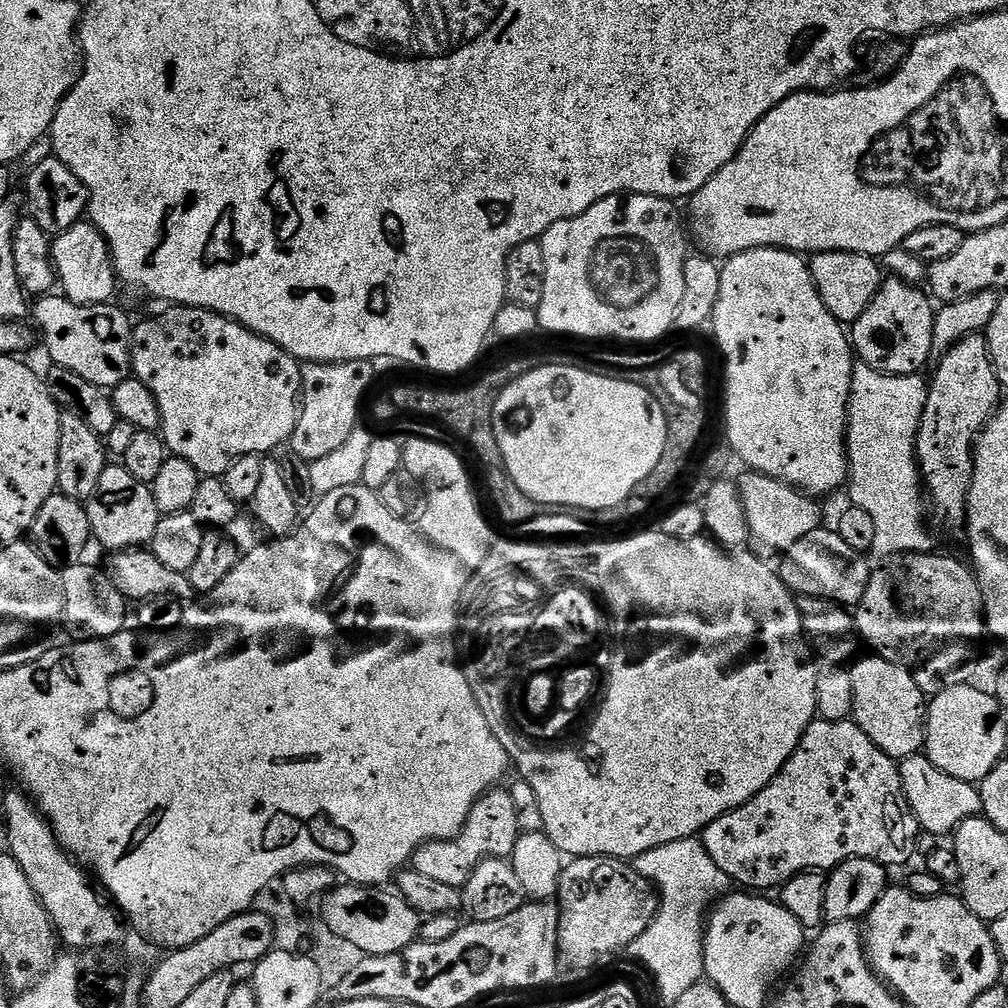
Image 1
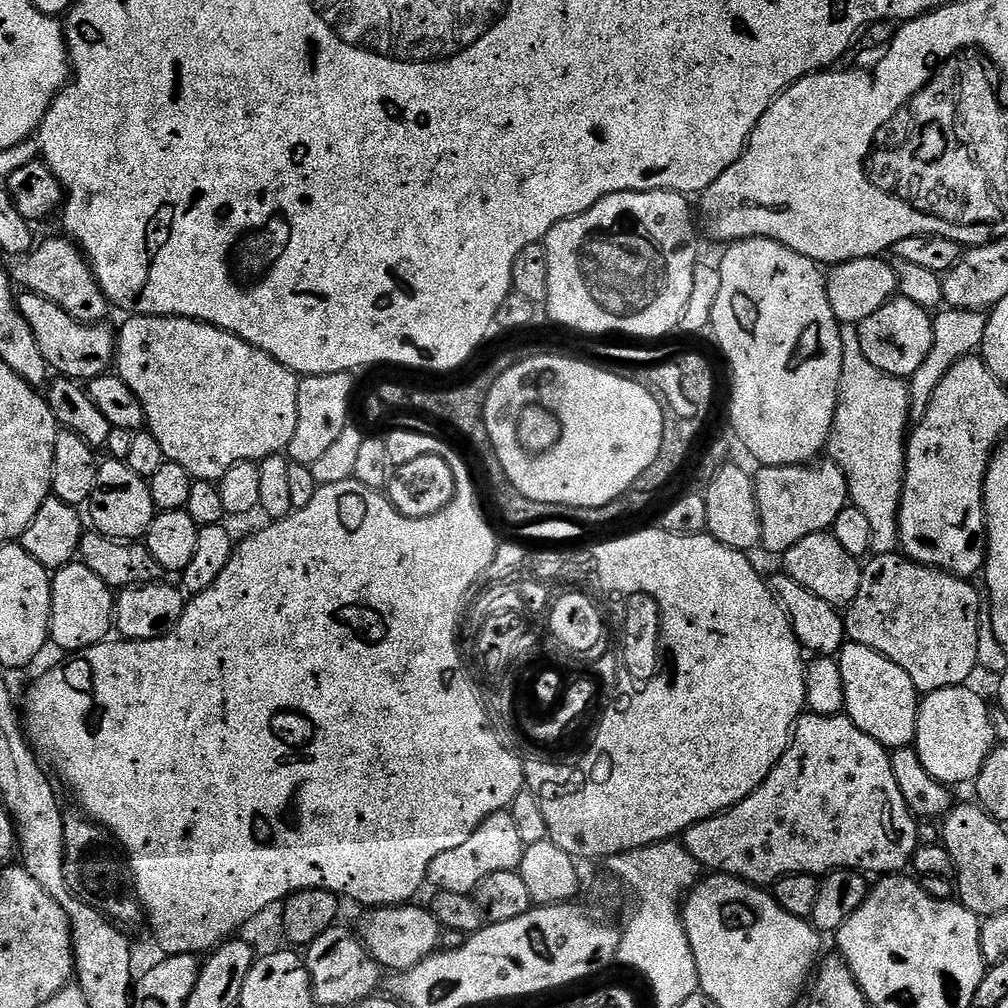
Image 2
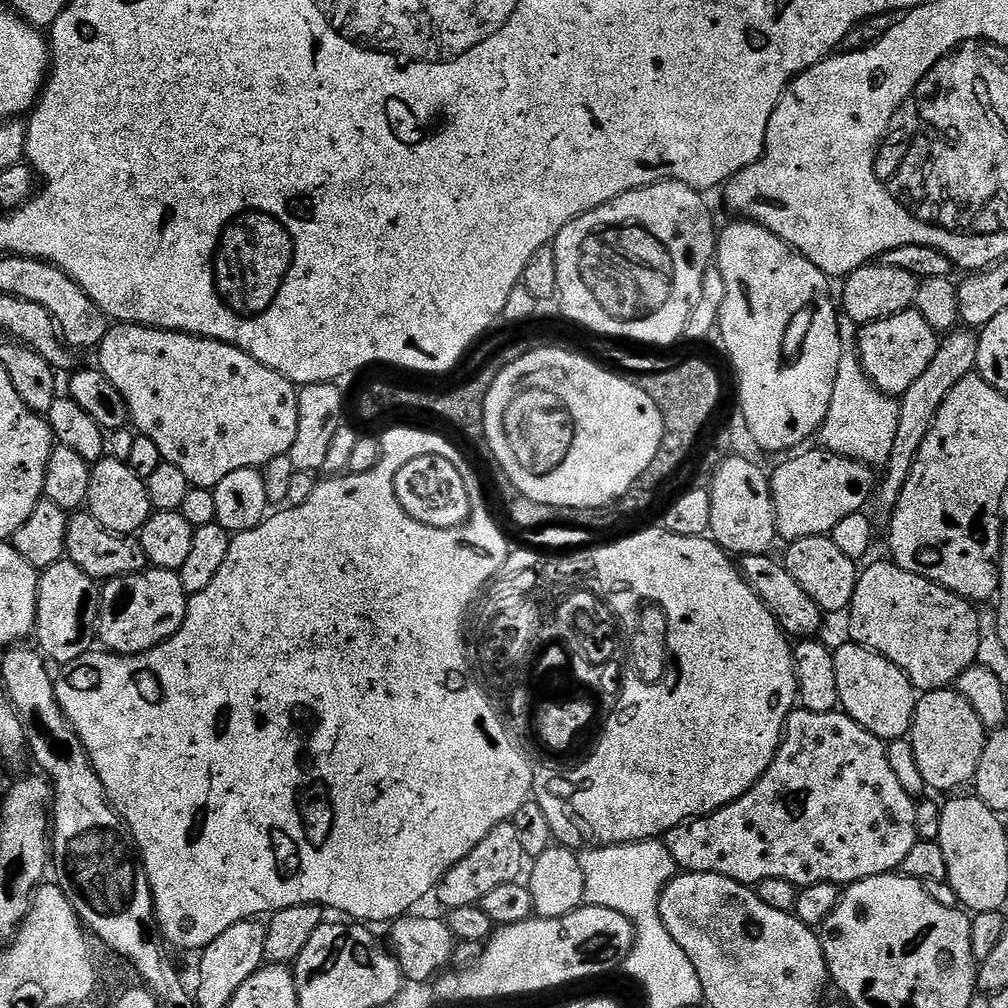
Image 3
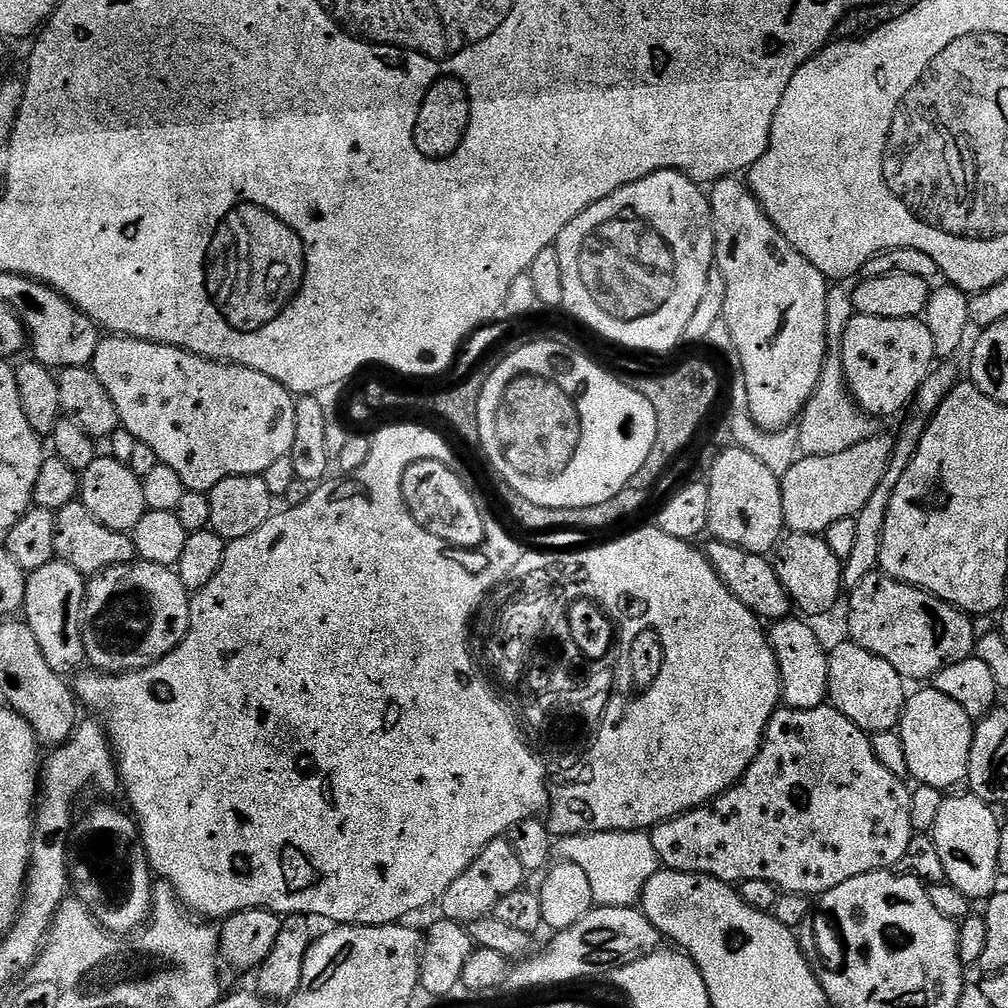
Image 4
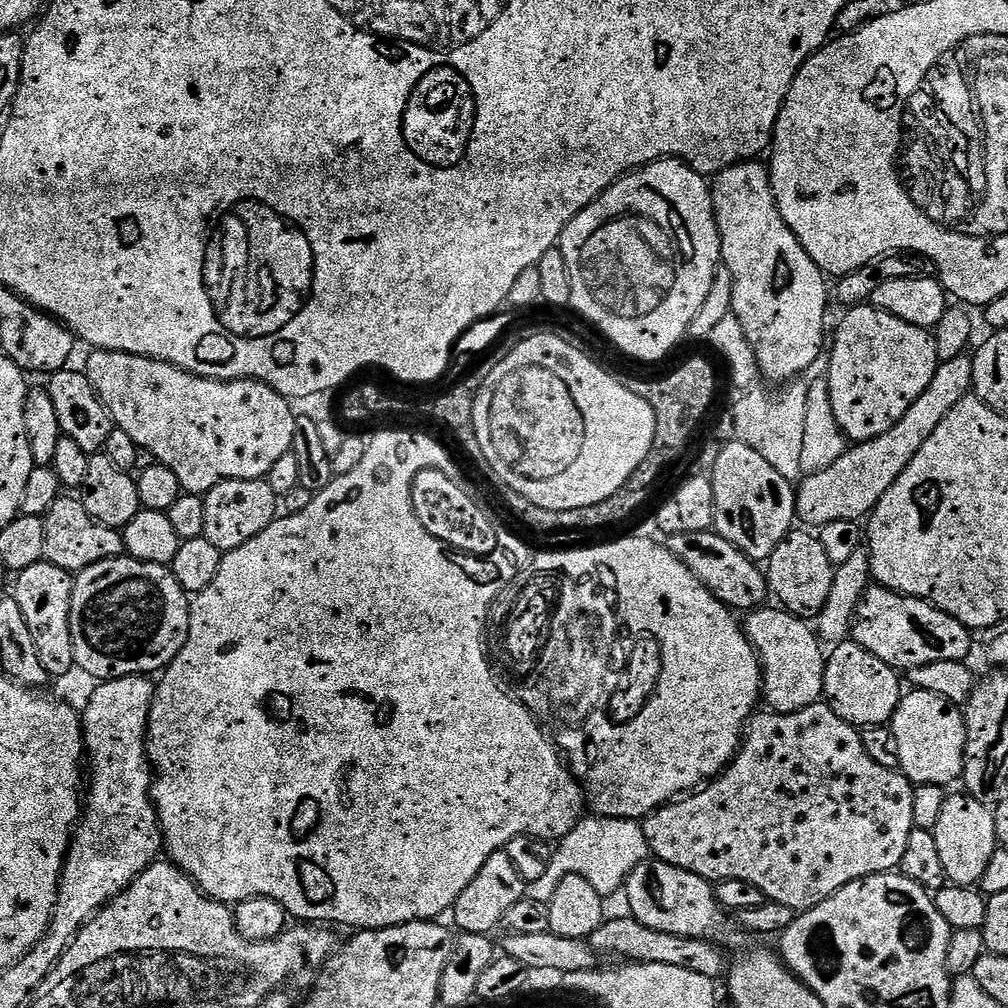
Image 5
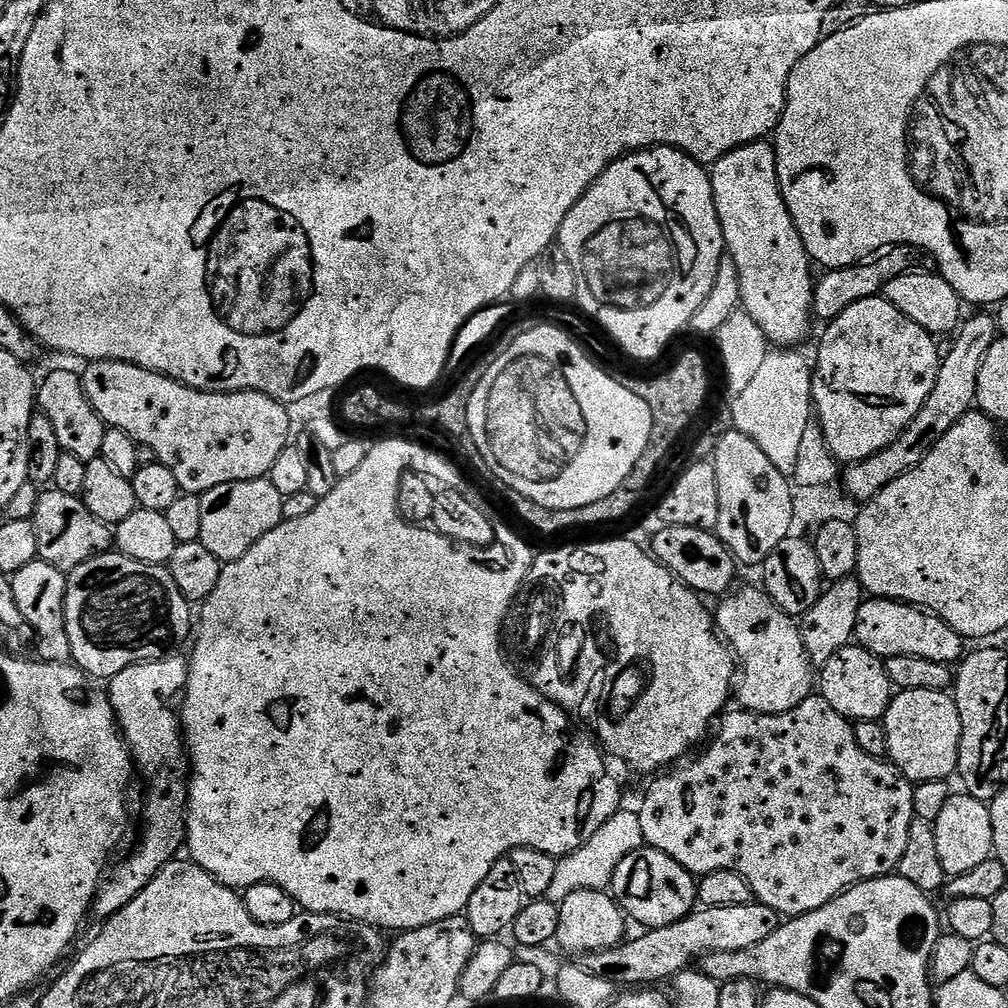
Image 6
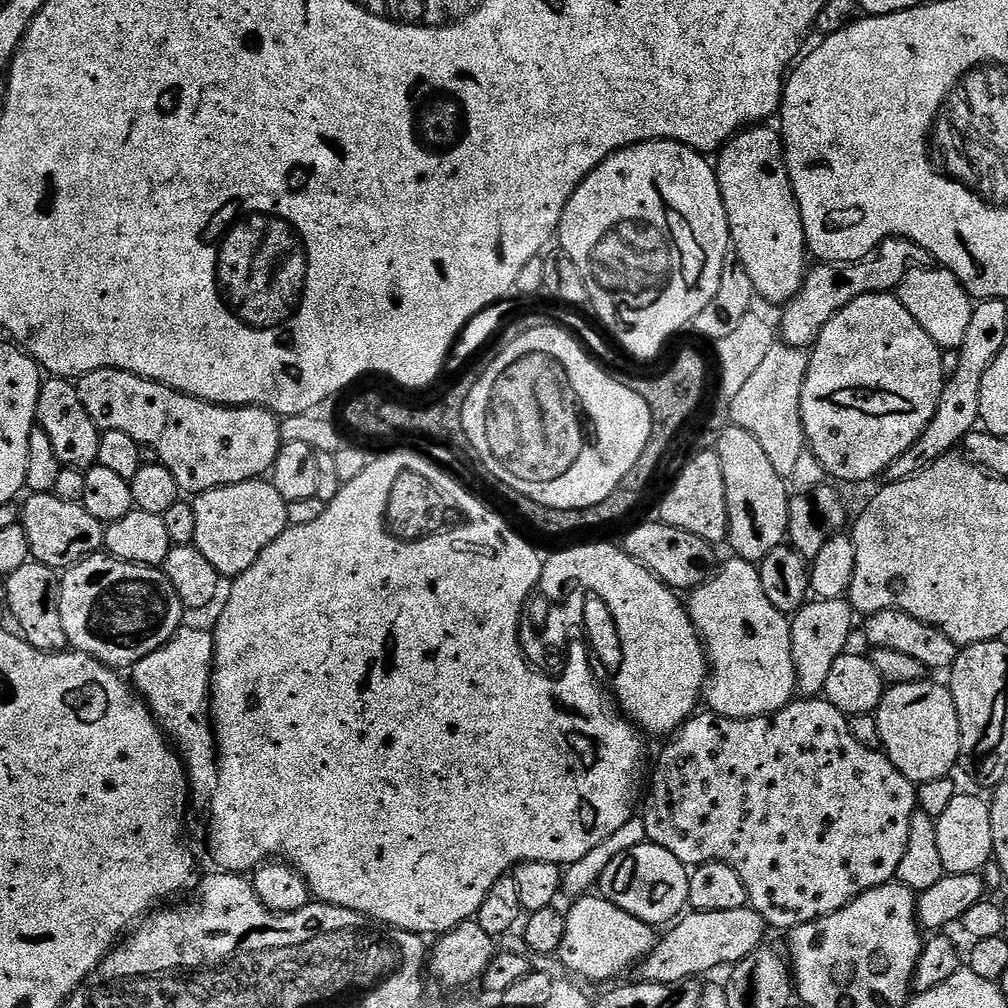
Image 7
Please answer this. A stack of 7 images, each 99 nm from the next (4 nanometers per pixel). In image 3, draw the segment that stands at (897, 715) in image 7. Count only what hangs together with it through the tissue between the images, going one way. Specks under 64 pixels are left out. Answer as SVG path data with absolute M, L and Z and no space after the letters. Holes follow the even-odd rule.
M956 690L926 692L917 699L912 719L910 743L925 785L948 792L964 783L975 781L978 762L982 758L986 729L974 706Z

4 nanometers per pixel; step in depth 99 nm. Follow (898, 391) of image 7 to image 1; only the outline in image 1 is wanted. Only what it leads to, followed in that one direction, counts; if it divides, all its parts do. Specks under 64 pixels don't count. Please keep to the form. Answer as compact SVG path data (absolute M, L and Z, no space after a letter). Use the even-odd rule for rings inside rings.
M888 278L881 283L878 294L862 310L862 314L850 325L850 343L853 353L858 357L859 363L870 366L874 370L882 370L882 374L898 374L899 376L915 376L923 373L928 360L933 359L932 343L934 342L934 304L931 299L914 284L906 281Z

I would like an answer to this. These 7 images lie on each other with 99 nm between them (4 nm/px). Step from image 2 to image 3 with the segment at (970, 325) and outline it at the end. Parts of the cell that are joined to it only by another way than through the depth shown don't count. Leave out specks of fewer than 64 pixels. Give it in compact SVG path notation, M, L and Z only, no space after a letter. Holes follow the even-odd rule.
M950 331L940 340L940 348L934 354L934 362L930 362L922 378L918 378L918 382L914 382L914 386L910 386L910 390L906 390L903 396L899 397L898 430L894 434L894 446L883 469L884 481L881 484L879 481L875 485L870 501L871 507L876 507L876 512L880 516L887 517L896 509L896 503L902 494L902 486L914 466L922 442L926 442L926 434L930 434L930 426L934 426L934 418L942 402L946 402L946 394L950 394L950 390L954 390L954 386L958 386L962 378L976 372L978 339L971 331L960 331Z

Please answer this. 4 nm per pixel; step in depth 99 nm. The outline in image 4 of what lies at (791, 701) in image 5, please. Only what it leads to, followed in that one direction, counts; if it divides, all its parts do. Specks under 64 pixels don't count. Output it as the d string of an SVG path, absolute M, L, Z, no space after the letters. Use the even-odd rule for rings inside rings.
M804 618L778 620L771 625L770 639L780 671L780 691L787 707L814 710L825 707L828 700L828 654L820 636Z

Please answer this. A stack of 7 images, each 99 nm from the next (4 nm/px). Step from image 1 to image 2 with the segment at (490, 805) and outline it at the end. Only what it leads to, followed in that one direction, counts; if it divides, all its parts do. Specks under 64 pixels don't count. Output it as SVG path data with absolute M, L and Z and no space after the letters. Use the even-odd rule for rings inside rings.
M511 811L495 812L482 822L482 826L478 826L478 830L474 830L474 834L470 834L470 838L466 838L466 842L462 842L462 846L446 850L446 854L434 858L428 871L427 883L433 884L433 889L442 892L472 896L477 886L490 878L490 874L498 874L498 870L517 871L524 857L524 850L524 843Z

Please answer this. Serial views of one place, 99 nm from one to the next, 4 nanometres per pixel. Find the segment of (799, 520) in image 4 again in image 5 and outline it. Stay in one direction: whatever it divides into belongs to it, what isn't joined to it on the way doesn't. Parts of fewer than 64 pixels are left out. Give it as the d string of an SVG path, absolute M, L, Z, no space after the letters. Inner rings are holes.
M968 354L941 361L930 386L922 390L918 402L906 410L906 414L886 434L878 434L878 438L870 438L861 444L853 443L847 452L834 462L834 466L826 466L826 470L818 470L812 476L804 476L796 488L796 515L801 521L821 526L830 522L843 520L863 521L878 503L898 482L898 474L914 462L914 454L922 450L926 438L938 430L938 422L962 402L973 391L972 379L974 366L972 356Z

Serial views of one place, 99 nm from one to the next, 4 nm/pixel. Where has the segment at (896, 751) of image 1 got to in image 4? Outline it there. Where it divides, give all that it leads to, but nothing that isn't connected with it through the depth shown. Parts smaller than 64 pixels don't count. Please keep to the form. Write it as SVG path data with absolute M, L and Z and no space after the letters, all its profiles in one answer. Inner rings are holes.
M845 642L829 651L828 700L831 707L838 709L843 716L850 718L850 722L854 722L854 726L866 733L895 732L899 729L906 703L904 687L904 677L890 666L890 662L886 662L886 658L878 658L862 646Z

